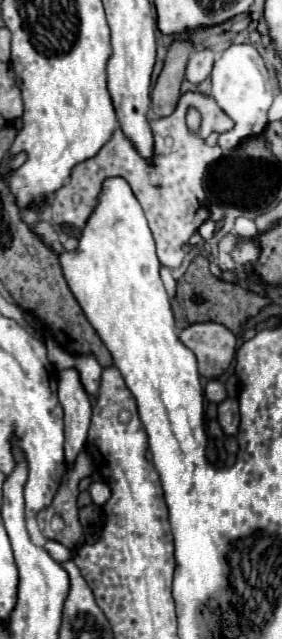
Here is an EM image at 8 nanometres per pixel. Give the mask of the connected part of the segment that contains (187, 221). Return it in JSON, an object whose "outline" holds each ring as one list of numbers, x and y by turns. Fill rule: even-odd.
{"outline":[[199,91,183,93,177,103,177,109,169,117,149,121,153,141,155,141,153,161,145,161,137,153,137,149,133,149,133,143,125,137,125,133,117,129,95,157,83,163,77,163,73,167,69,183,65,183,55,193,55,197,51,199,53,223,55,225,67,223,77,229,83,229,85,221,89,219,89,213,93,213,93,209,97,207,97,197,101,195,103,181,109,177,123,177,145,211,149,229,157,245,157,259,161,261,161,265,169,269,177,269,185,255,181,245,187,243,189,237,199,229,199,225,207,221,207,217,210,216,205,197,206,191,203,189,203,175,206,174,207,167,221,157,221,149,207,147,205,137,212,132,223,133,230,130,231,121,233,120,217,107,211,95,205,95],[187,107,195,107,201,113,201,126,197,135,187,131,187,125,185,125]]}

